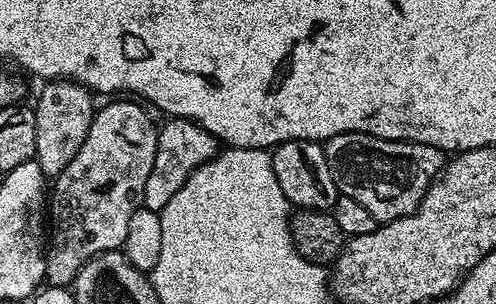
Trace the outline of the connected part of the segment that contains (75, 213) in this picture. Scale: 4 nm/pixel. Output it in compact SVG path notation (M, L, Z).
M112 99L109 101L112 101L109 105L104 105L101 109L99 106L93 112L90 131L86 131L86 139L82 143L82 147L78 147L78 155L74 155L74 159L70 159L66 171L58 174L50 185L50 232L46 237L46 252L44 257L45 278L47 284L52 287L71 286L75 282L78 271L87 261L103 253L117 252L123 246L124 240L126 239L126 231L130 231L130 215L134 215L134 211L141 208L144 188L146 187L146 178L150 176L150 167L154 167L154 151L156 150L158 125L157 122L152 122L151 115L153 116L153 114L143 104L137 103L132 99Z

